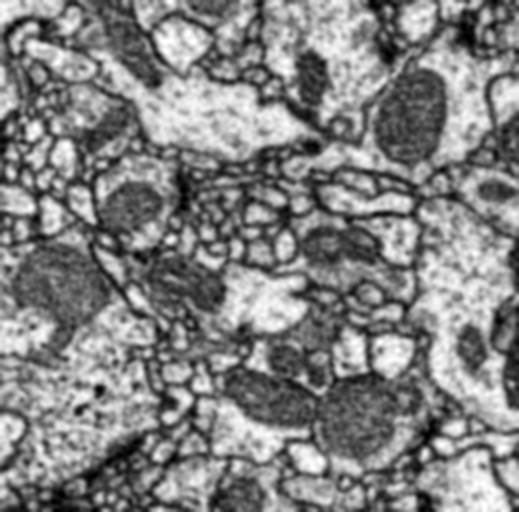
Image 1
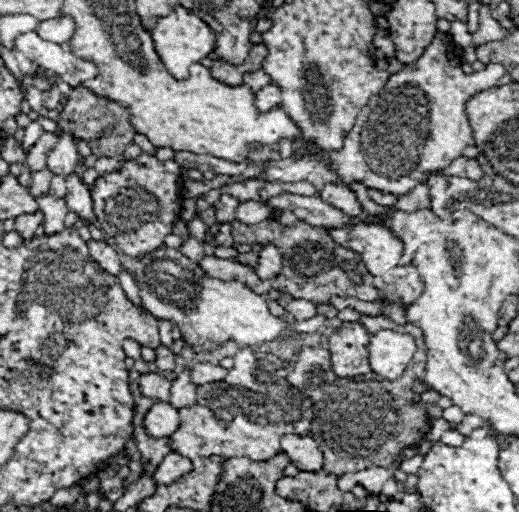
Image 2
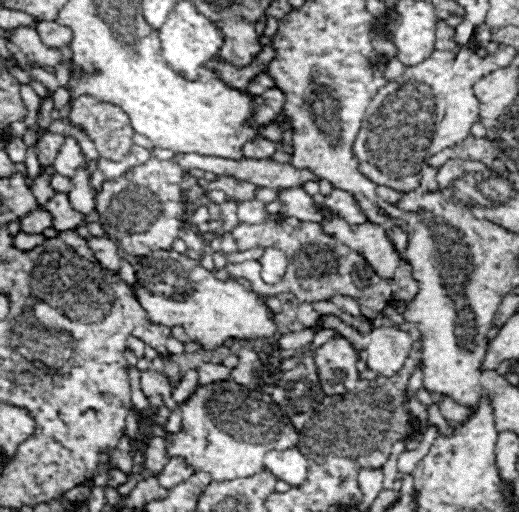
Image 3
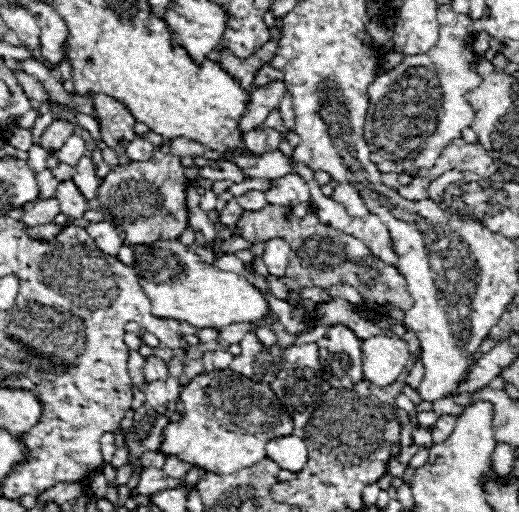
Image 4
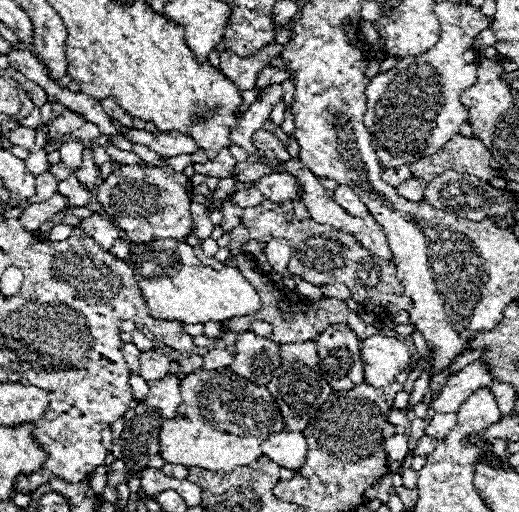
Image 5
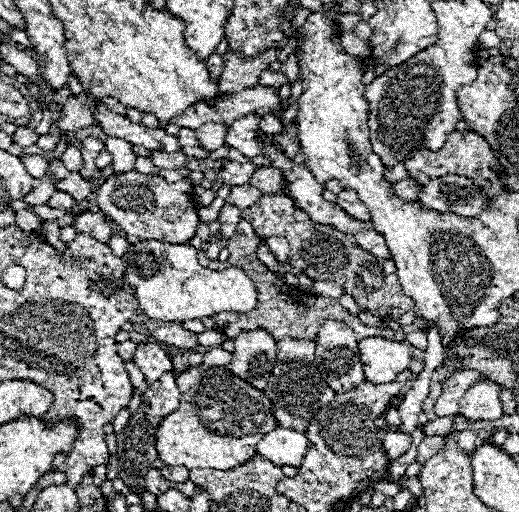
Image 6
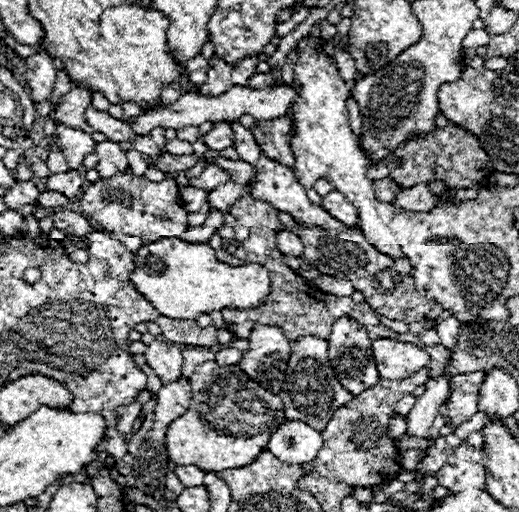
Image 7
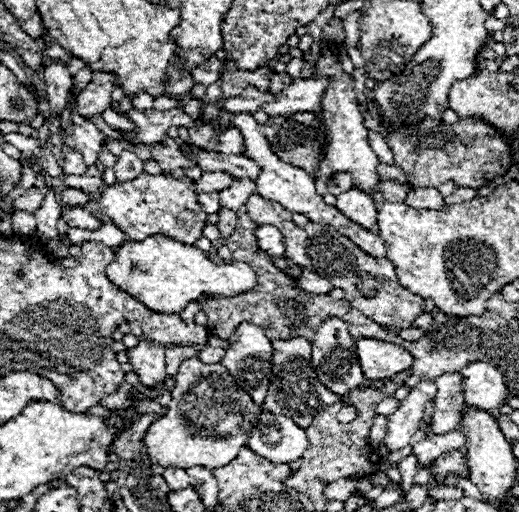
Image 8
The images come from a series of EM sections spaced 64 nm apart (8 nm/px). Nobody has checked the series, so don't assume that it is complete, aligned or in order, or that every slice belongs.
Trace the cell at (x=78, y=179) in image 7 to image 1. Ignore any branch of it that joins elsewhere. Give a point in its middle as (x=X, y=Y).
(x=53, y=218)

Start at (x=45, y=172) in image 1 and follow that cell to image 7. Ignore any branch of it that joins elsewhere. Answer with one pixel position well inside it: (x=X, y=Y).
(x=24, y=193)

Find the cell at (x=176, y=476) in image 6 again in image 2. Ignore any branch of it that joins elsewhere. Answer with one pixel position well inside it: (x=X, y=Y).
(x=175, y=466)

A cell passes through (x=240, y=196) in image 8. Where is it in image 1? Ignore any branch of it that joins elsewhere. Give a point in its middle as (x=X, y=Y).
(x=253, y=213)

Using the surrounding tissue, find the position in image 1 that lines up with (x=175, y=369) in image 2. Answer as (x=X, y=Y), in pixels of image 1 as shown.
(x=191, y=354)

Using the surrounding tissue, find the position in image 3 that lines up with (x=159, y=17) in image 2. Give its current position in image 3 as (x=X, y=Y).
(x=163, y=19)

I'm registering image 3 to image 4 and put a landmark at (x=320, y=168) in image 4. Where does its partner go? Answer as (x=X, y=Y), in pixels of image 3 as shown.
(x=316, y=178)

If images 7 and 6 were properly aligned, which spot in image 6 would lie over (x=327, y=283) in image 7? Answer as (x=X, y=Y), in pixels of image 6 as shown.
(x=312, y=283)

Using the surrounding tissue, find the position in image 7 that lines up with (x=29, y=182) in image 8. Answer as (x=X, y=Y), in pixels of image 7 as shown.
(x=14, y=182)

